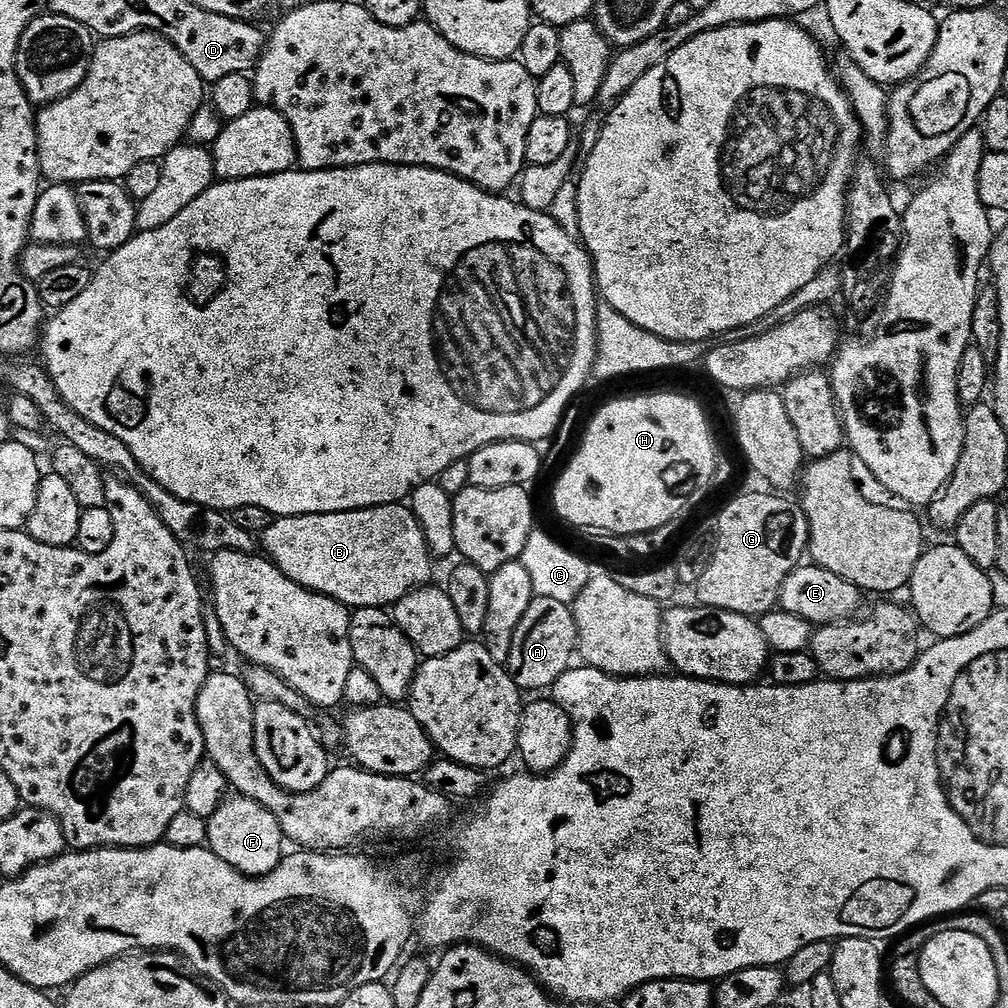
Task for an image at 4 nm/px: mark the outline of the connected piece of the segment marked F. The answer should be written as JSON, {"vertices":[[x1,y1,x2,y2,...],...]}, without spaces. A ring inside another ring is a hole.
{"vertices":[[229,795,212,816,207,817,208,839,206,847,226,866,234,866,244,876,265,876,270,874,280,864,285,855,286,841,284,832,278,826,274,814,258,806,258,802,250,802,245,796]]}

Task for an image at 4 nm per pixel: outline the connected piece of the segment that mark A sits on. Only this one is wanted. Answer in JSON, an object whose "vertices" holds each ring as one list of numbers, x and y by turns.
{"vertices":[[533,595,530,606,526,606,526,614,522,614,518,628,514,630,514,640,510,642,508,676,525,693,536,692,539,688,551,689,553,682,567,668,573,667,577,648,576,619,571,607,557,599]]}

